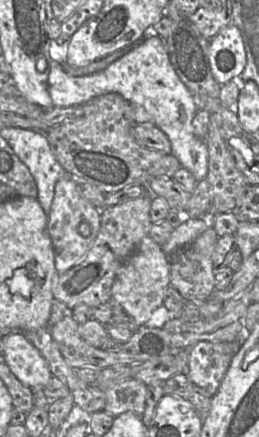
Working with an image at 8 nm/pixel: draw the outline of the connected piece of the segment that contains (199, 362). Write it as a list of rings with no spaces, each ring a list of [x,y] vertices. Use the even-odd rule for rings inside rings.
[[[199,341],[189,349],[187,375],[211,397],[218,391],[232,358],[241,346],[235,342]]]

